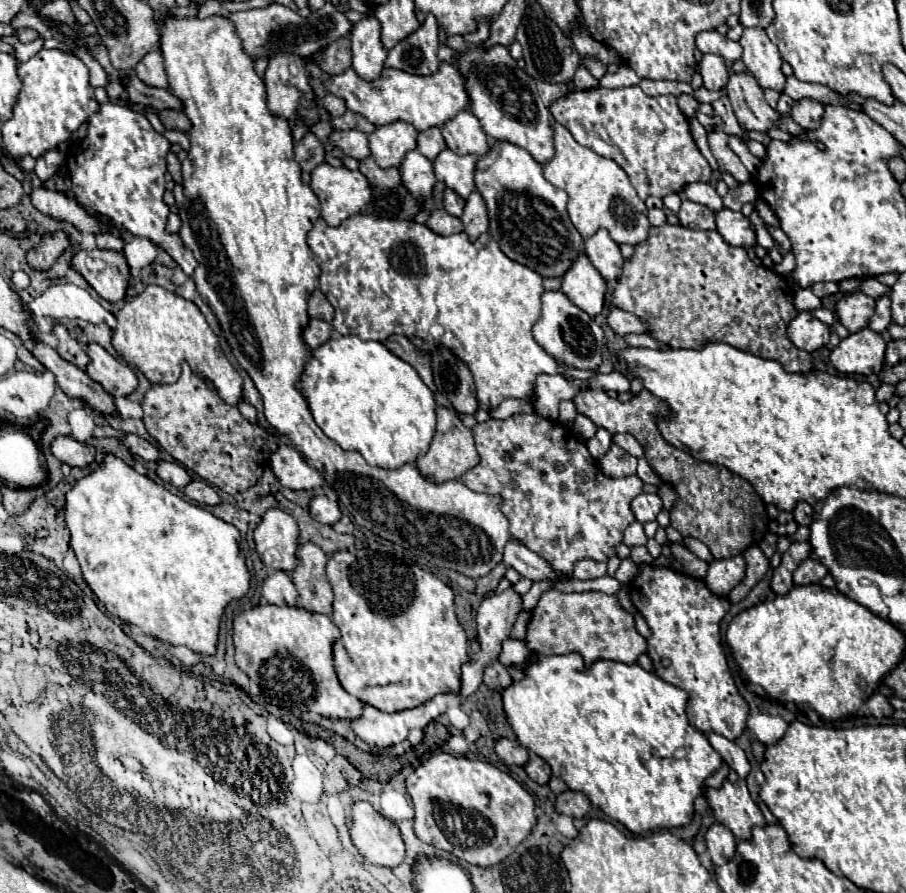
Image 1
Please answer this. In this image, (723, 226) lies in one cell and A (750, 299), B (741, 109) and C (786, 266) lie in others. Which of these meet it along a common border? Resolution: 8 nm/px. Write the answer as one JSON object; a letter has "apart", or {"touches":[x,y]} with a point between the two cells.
{"A":{"touches":[728,243]},"B":"apart","C":"apart"}

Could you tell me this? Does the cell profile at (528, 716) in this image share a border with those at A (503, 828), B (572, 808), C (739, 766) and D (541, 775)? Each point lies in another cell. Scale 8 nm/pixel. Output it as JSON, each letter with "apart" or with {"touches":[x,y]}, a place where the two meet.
{"A":"apart","B":{"touches":[582,793]},"C":{"touches":[715,749]},"D":{"touches":[544,761]}}

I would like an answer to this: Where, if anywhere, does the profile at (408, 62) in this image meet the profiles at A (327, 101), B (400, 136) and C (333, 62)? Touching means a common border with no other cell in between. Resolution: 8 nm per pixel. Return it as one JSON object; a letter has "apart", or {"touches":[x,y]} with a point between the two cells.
{"A":"apart","B":"apart","C":"apart"}

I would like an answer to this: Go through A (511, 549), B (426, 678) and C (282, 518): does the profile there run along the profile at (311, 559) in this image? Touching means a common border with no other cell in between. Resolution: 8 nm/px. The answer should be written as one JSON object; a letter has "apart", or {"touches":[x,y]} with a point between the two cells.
{"A":"apart","B":{"touches":[330,585]},"C":{"touches":[296,557]}}

